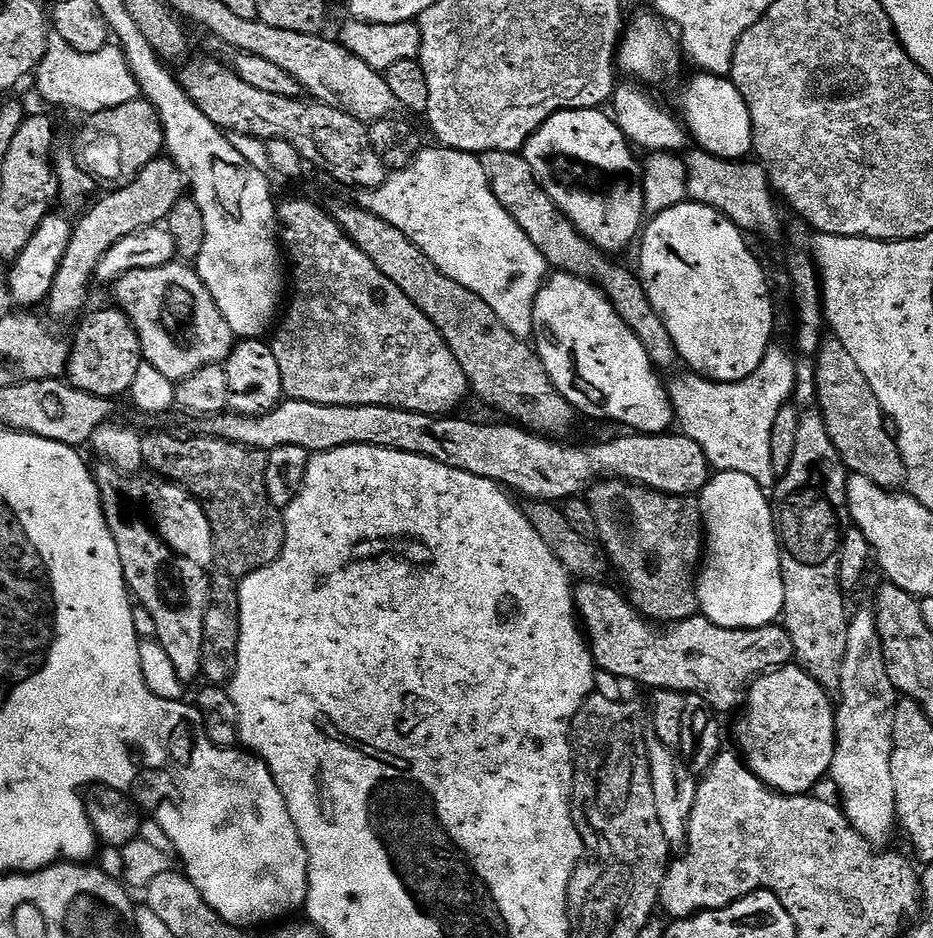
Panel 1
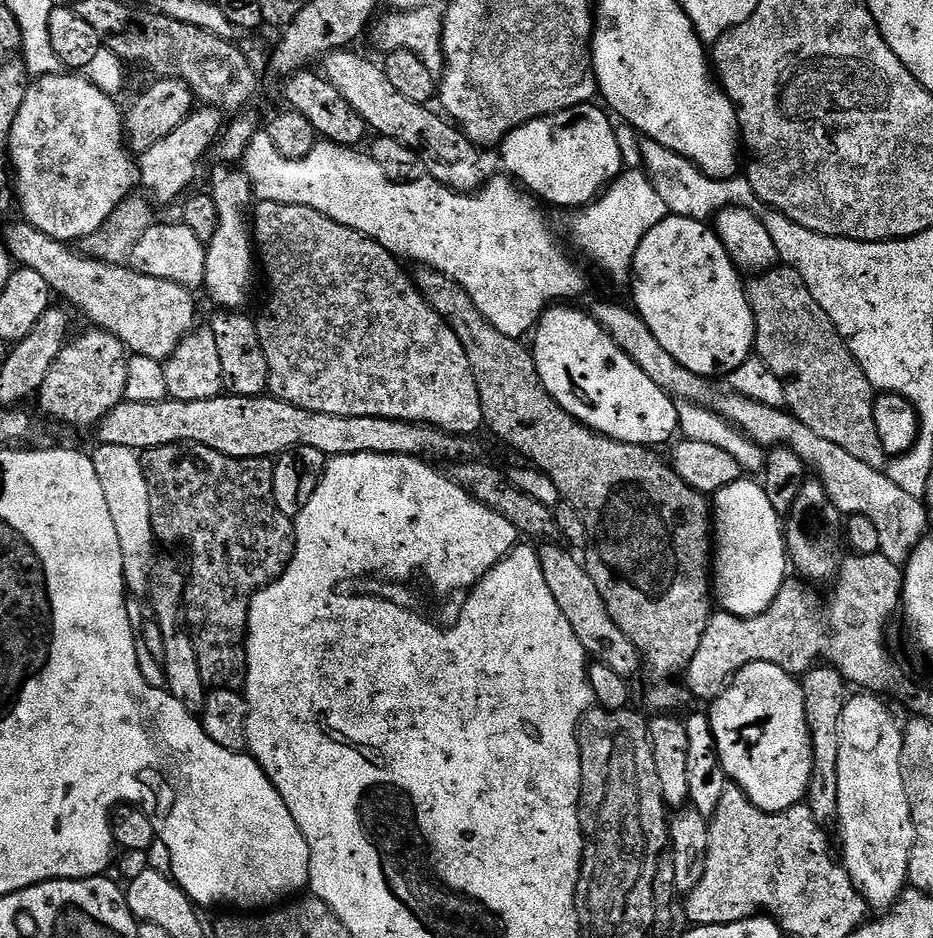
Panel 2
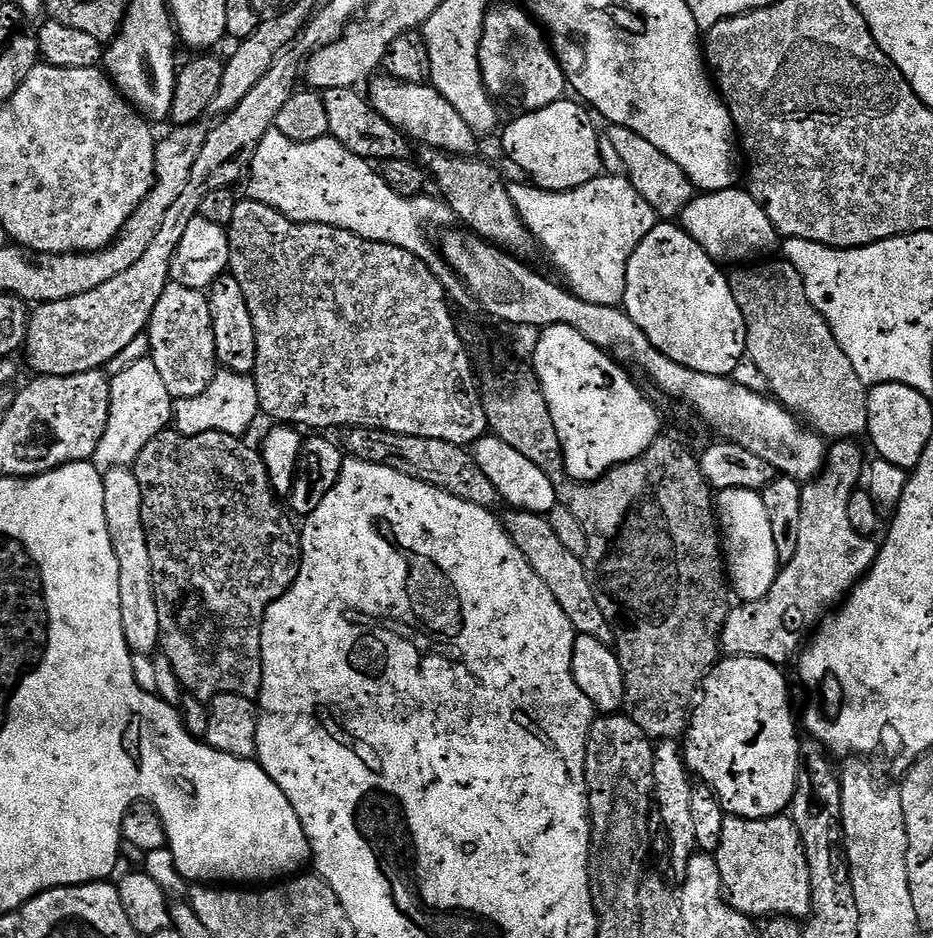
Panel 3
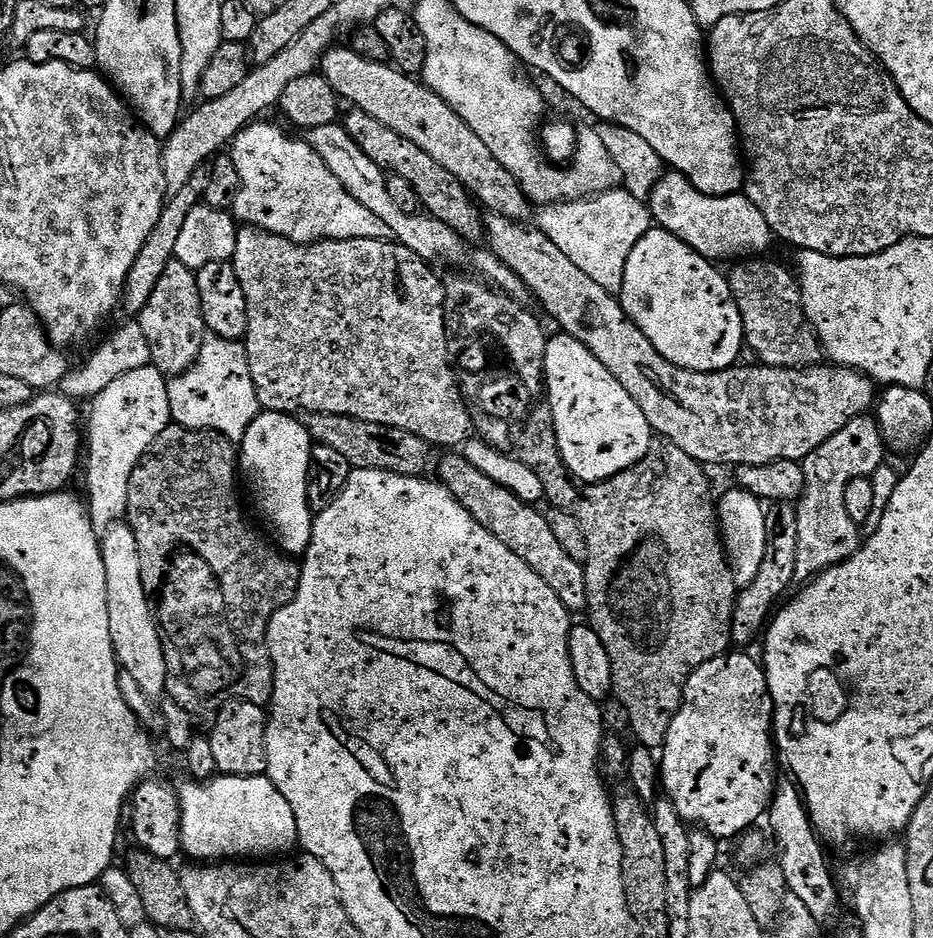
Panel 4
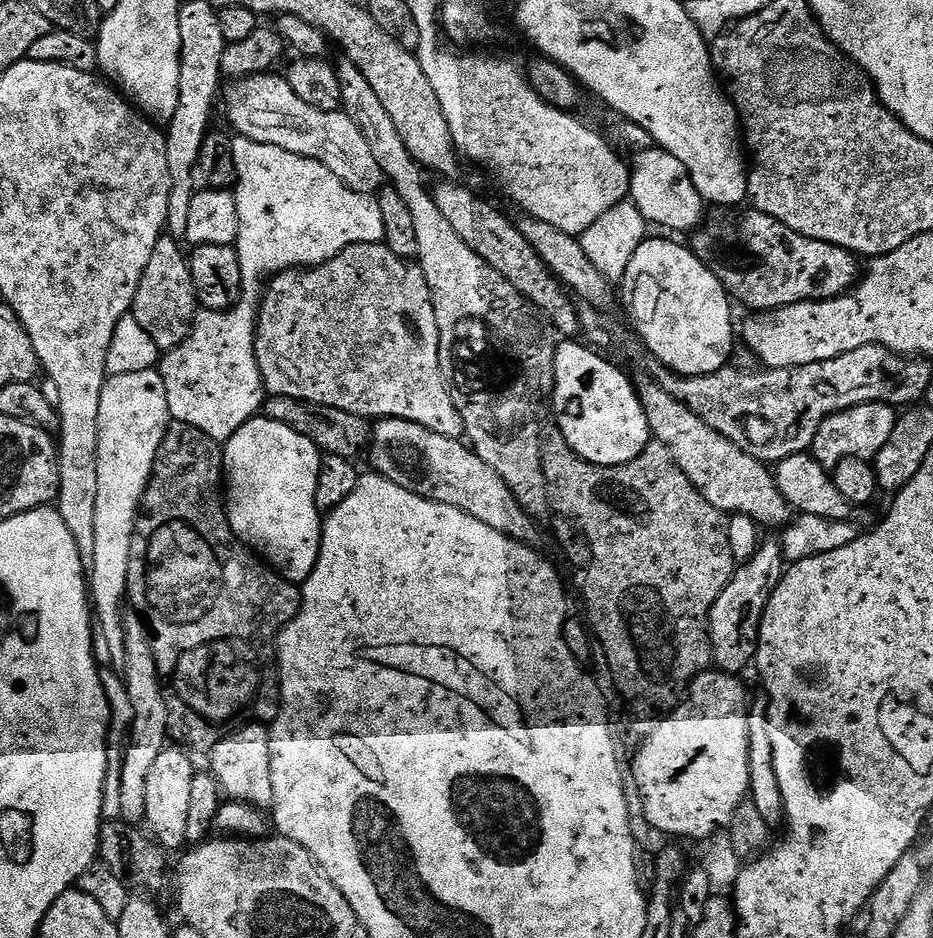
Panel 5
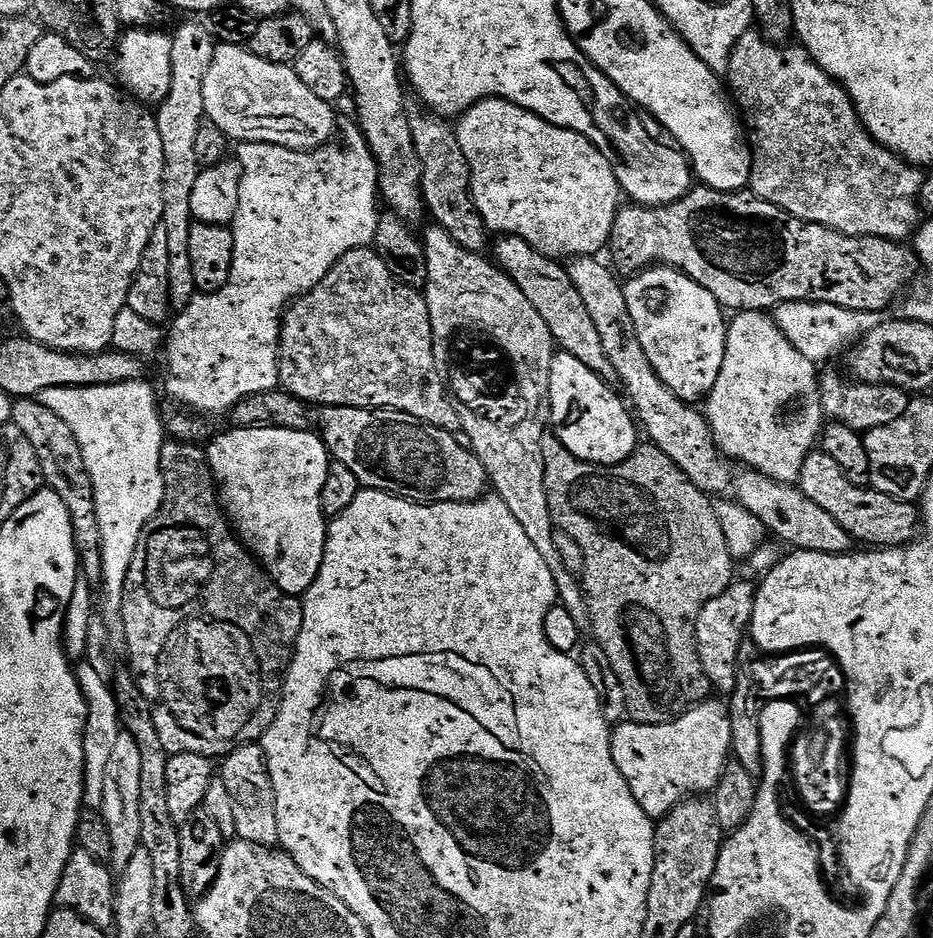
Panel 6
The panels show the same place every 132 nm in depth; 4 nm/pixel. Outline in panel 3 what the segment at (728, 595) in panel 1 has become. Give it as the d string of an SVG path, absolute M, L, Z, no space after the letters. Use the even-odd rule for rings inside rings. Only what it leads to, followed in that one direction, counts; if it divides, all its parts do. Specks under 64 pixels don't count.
M741 488L722 490L715 493L714 507L731 591L740 595L741 601L762 599L766 590L774 586L776 573L782 567L778 550L774 550L774 530L770 526L770 514L766 514L763 495Z

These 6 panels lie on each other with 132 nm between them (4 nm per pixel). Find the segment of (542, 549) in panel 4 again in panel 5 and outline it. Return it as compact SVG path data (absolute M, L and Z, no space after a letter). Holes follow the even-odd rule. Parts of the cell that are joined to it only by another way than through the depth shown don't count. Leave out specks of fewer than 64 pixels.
M378 420L370 432L370 453L375 475L384 476L390 482L402 486L402 490L410 490L418 494L423 500L437 500L439 504L454 506L470 518L478 518L478 522L486 522L498 534L506 534L515 540L521 540L529 546L539 545L540 528L531 514L527 513L518 500L514 498L510 487L494 471L491 464L487 464L473 451L463 439L446 438L442 434L434 434L434 430L426 430L426 426L418 426L418 422L405 420Z

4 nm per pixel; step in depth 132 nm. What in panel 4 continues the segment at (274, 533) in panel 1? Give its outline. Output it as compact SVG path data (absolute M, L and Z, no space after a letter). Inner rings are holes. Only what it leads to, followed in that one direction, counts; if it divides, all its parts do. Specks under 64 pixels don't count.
M173 422L168 425L166 430L162 430L162 434L158 434L158 438L154 438L150 450L146 450L146 454L142 454L138 466L134 466L134 474L130 474L126 522L136 531L138 538L138 558L142 558L142 586L149 594L154 594L154 611L157 621L163 635L178 646L188 685L202 698L222 692L232 692L228 694L246 702L268 706L271 705L274 690L272 655L268 652L268 627L274 614L296 597L296 591L300 585L300 564L293 557L285 556L275 543L269 542L267 539L264 541L248 525L248 520L244 517L243 510L240 509L240 492L236 489L236 476L238 480L238 448L233 441L217 432L184 428L181 424Z

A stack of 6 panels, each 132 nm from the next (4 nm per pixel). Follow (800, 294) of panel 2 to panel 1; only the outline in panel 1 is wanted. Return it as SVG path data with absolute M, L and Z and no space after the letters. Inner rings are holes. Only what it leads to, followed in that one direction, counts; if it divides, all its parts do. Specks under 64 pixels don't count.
M835 338L825 339L814 359L818 402L830 442L834 442L834 450L838 450L844 467L849 473L870 478L870 482L878 486L889 490L899 489L904 484L904 467L896 438L890 434L882 406L878 398L874 398L870 382L866 382L862 370L858 370L858 362L850 358L846 346Z

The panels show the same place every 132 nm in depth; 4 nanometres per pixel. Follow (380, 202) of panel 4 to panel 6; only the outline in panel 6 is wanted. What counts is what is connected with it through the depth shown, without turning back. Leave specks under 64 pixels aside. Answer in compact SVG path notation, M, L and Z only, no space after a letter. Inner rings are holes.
M217 43L216 49L214 50L214 58L212 59L212 65L210 70L206 74L206 82L204 83L204 94L205 94L205 110L204 114L206 120L210 123L214 123L215 126L225 132L228 136L229 141L241 144L241 143L252 143L252 144L272 144L280 145L283 148L298 149L300 151L312 151L315 148L324 147L325 144L333 141L335 130L337 133L338 124L336 128L336 116L334 114L335 107L328 104L324 99L318 98L310 86L306 86L306 82L302 82L302 78L298 78L295 67L286 64L275 64L274 62L266 62L266 58L258 58L258 54L254 54L247 46L242 44L222 44Z

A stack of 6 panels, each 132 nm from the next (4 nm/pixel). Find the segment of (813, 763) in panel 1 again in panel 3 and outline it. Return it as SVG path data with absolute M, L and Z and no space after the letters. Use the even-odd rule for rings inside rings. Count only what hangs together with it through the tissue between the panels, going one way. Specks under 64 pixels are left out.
M729 656L721 659L713 665L708 675L704 677L702 695L699 697L698 703L687 721L686 735L682 740L684 765L688 767L688 771L693 777L699 778L701 776L699 779L712 788L713 793L720 800L720 804L728 816L741 816L747 820L765 820L771 816L787 813L794 798L796 779L798 778L798 762L800 761L801 737L796 736L798 720L797 717L796 720L792 717L792 696L788 693L788 680L780 672L783 671L777 665L753 656Z

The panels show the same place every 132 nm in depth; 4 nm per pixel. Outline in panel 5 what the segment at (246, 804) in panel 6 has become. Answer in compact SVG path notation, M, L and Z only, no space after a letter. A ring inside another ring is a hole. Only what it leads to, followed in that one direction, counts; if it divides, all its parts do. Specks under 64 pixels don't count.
M248 722L237 732L225 735L211 753L211 774L220 783L221 793L229 801L249 804L251 808L271 809L274 802L274 778L270 778L270 732L259 722Z

